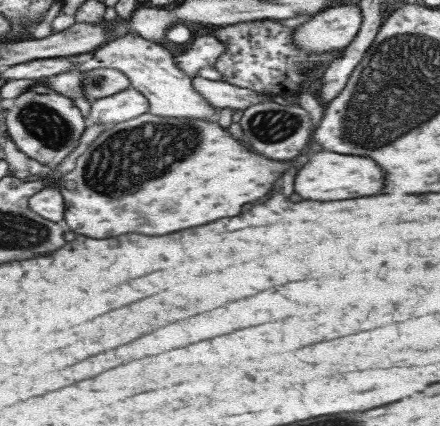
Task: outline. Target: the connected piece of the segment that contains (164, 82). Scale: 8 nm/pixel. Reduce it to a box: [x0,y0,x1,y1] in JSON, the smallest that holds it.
[77,32,219,121]

